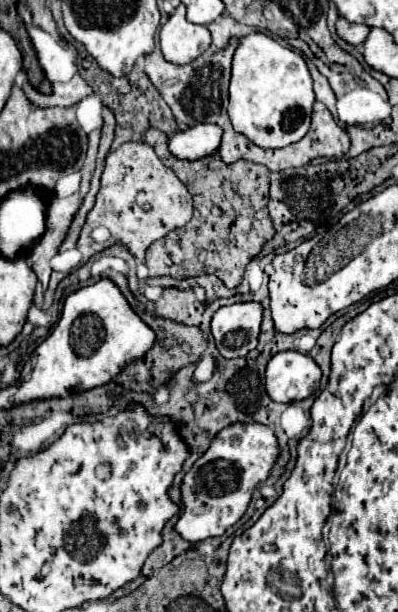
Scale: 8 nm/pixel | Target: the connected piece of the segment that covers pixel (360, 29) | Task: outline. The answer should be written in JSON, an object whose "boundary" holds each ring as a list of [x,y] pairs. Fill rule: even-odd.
{"boundary":[[[338,18],[336,20],[336,32],[344,42],[348,42],[352,46],[360,46],[364,42],[364,36],[368,36],[370,28],[364,24],[352,24],[344,18]]]}

